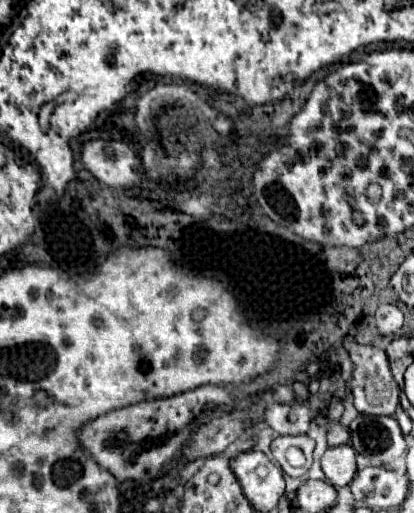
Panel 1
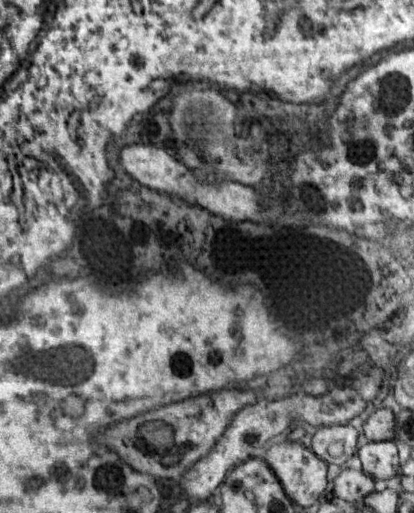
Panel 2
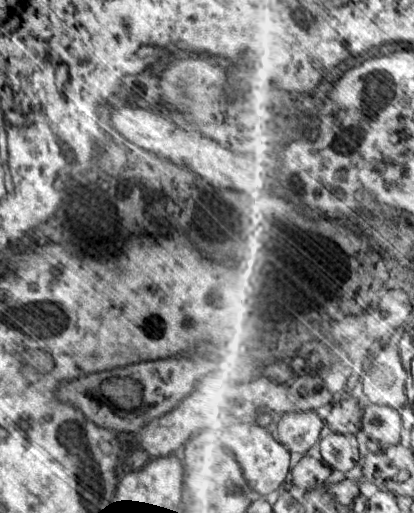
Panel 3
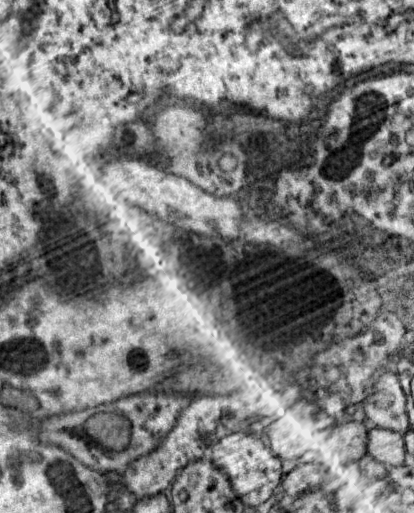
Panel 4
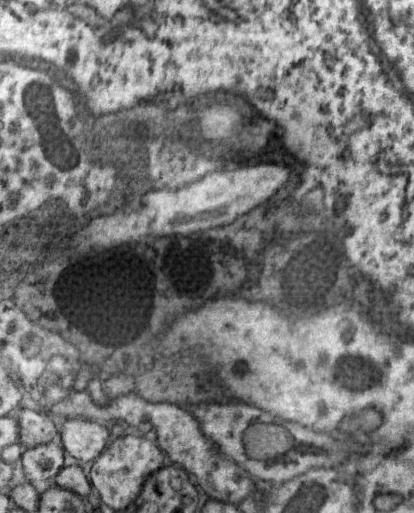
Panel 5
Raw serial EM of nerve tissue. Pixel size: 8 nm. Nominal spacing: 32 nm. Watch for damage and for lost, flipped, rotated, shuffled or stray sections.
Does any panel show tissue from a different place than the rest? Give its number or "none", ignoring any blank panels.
none

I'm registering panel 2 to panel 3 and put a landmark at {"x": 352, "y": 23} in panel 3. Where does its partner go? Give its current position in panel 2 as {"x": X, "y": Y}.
{"x": 364, "y": 29}

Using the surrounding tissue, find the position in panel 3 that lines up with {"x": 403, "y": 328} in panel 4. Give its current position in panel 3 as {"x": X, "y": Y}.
{"x": 408, "y": 305}

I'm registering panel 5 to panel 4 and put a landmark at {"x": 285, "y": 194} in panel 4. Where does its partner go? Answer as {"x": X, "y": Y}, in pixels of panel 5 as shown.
{"x": 110, "y": 185}

